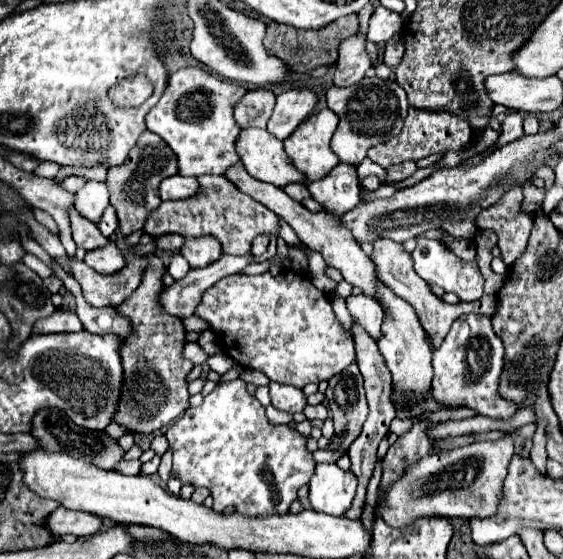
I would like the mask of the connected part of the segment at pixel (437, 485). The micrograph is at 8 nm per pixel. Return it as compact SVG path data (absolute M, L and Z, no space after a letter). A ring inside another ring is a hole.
M529 423L495 442L473 442L455 450L443 450L421 458L419 462L411 464L411 468L407 468L401 480L391 486L389 494L385 496L385 504L379 504L375 512L381 514L381 518L395 528L405 528L423 516L495 516L499 500L503 498L503 480L507 476L507 466L513 456L513 440L517 436L531 440L535 431L536 424Z

